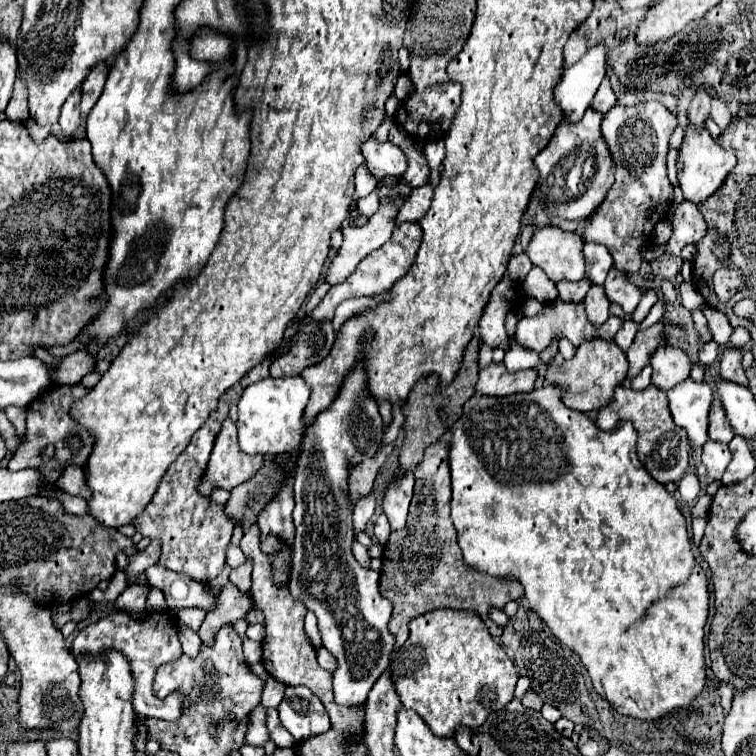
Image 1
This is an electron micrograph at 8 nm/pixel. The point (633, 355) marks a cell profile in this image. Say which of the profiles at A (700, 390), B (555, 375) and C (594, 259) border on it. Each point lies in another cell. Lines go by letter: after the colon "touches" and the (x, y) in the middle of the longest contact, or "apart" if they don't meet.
A: apart
B: touches (628, 367)
C: apart

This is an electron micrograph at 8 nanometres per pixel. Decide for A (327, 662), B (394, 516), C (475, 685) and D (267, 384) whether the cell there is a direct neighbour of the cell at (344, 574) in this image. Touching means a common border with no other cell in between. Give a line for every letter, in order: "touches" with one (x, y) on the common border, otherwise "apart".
A: touches (332, 656)
B: apart
C: touches (391, 656)
D: touches (301, 438)

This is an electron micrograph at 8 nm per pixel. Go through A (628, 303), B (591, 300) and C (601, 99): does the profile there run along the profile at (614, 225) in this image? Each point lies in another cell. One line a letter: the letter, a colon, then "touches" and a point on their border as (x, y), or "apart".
A: touches (621, 270)
B: apart
C: touches (610, 108)

